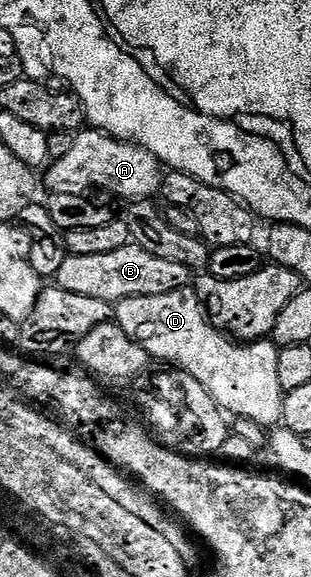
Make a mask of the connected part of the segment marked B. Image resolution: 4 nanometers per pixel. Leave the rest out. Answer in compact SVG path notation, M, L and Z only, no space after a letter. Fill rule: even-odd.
M131 241L124 249L116 249L113 253L99 253L93 257L67 254L64 265L58 270L56 283L68 293L80 293L83 297L96 297L117 305L128 297L152 297L189 288L192 273L184 265L155 257L148 249L140 249L140 245Z

